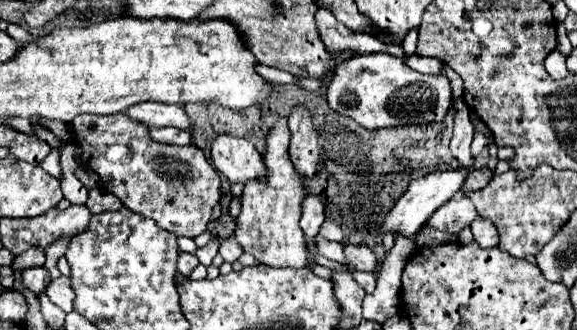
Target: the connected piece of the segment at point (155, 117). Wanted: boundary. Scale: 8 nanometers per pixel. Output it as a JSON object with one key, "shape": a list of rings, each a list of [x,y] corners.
{"shape":[[[139,103],[137,107],[129,107],[129,111],[125,113],[147,127],[177,127],[185,131],[191,129],[191,121],[181,105]]]}

